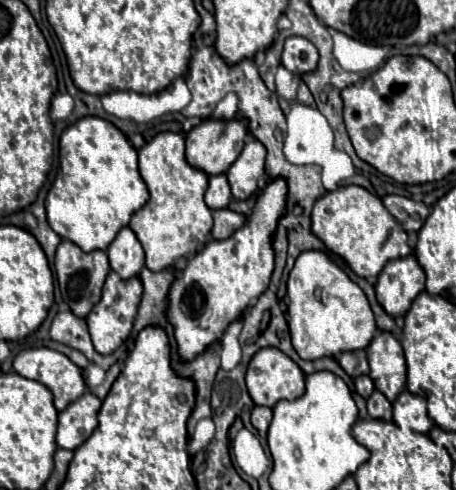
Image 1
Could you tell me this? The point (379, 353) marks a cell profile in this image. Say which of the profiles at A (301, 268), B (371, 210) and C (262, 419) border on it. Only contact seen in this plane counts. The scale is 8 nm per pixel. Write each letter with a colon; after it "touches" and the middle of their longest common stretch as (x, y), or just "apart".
A: touches (371, 339)
B: apart
C: apart

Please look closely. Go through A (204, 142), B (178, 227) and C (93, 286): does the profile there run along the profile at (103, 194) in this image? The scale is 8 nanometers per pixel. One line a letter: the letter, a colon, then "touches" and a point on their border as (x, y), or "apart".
A: apart
B: touches (145, 184)
C: touches (81, 248)

